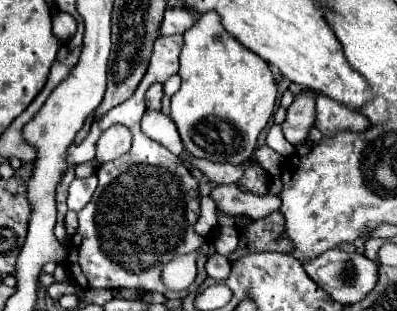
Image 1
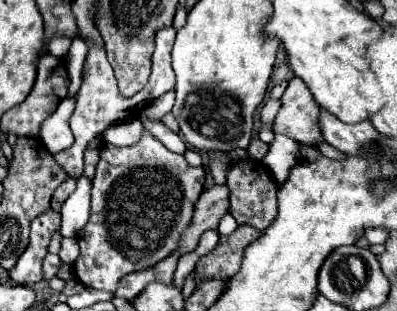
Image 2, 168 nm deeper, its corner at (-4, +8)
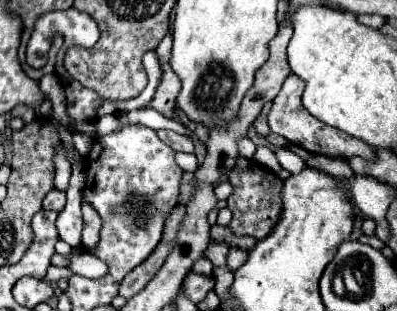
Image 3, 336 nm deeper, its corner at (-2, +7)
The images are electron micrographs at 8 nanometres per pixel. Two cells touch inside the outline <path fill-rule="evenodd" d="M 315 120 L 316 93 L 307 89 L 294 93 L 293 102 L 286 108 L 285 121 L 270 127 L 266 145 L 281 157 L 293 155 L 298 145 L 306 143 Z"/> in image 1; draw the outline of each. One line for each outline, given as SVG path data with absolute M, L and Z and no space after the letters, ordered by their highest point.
M307 89L294 93L293 102L286 108L285 121L280 124L283 137L295 147L306 143L315 120L316 93Z
M272 125L268 133L265 142L271 150L277 152L281 157L288 157L296 153L295 145L287 142L283 137L281 125Z

